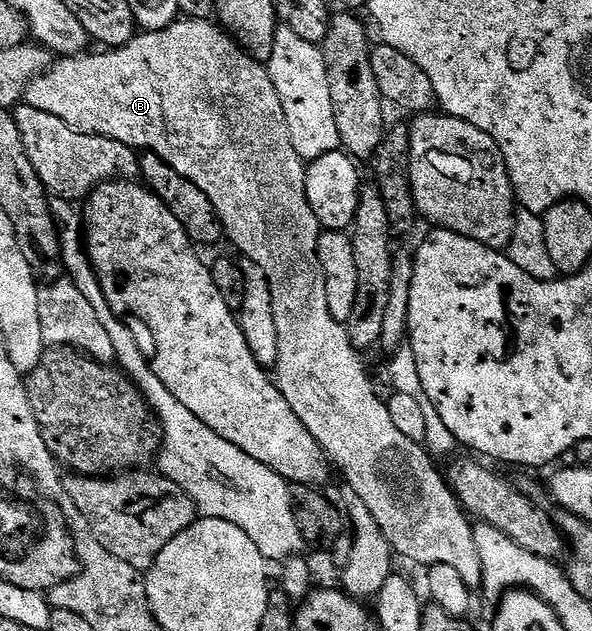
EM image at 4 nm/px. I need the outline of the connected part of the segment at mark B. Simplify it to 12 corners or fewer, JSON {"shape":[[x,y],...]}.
{"shape":[[197,18],[24,105],[158,154],[271,284],[291,412],[394,551],[481,586],[474,523],[331,316],[266,63]]}

